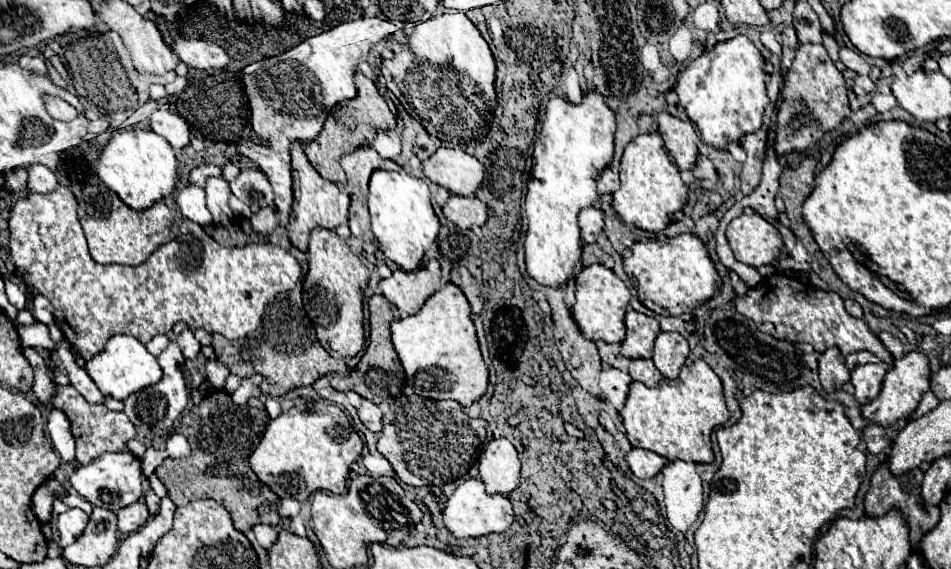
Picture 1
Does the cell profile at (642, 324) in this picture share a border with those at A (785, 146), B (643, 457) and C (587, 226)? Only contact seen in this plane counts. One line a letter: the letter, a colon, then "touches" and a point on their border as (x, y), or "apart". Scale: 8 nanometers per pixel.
A: apart
B: apart
C: apart

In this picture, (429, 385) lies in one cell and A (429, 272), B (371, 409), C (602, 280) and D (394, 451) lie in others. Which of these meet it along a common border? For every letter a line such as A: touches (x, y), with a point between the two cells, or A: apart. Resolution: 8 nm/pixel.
A: touches (423, 304)
B: apart
C: apart
D: touches (438, 399)

